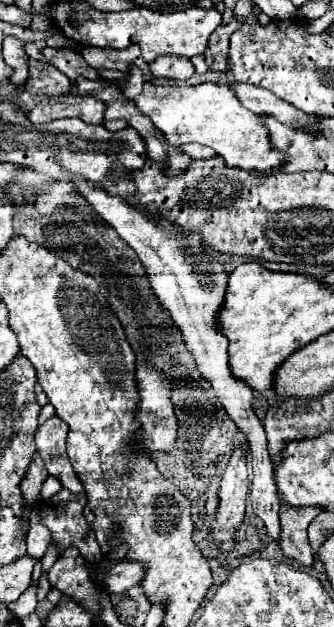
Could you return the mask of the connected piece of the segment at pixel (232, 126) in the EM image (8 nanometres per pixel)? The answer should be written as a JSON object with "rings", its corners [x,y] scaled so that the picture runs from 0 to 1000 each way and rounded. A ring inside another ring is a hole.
{"rings":[[[404,107],[380,118],[368,147],[410,166],[428,182],[458,191],[470,207],[500,217],[506,230],[542,233],[560,226],[590,226],[626,233],[656,249],[668,249],[680,265],[716,265],[734,271],[829,274],[859,258],[859,246],[841,246],[817,236],[787,188],[740,175],[686,137],[638,131],[608,131],[590,137],[476,137],[452,131],[431,134],[422,112]]]}

